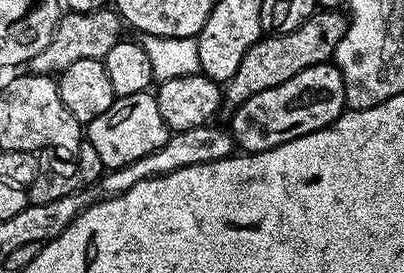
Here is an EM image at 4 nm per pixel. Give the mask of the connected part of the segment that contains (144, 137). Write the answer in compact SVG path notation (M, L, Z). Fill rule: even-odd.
M150 91L128 96L116 96L113 106L105 110L93 122L85 125L85 140L97 150L97 158L101 158L104 169L114 170L121 166L129 166L129 162L137 162L137 158L145 158L145 154L153 154L153 150L161 150L167 144L169 129L165 118L161 118L161 110L157 110L157 102Z

